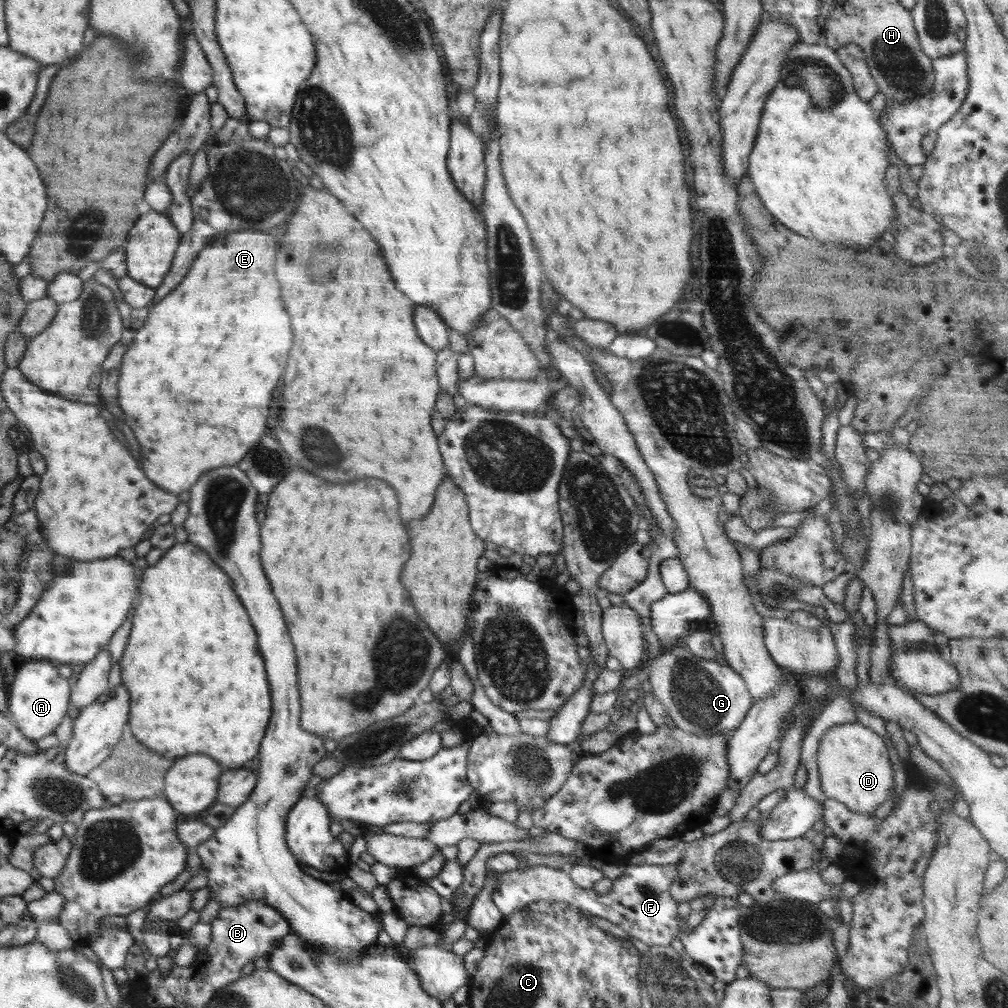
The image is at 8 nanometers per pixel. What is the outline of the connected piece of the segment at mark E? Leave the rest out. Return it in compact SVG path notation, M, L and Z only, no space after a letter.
M247 229L238 233L216 235L214 244L204 248L196 262L192 264L180 284L169 292L160 302L150 309L150 314L144 326L136 332L136 338L127 346L121 360L120 380L118 380L118 402L124 412L124 422L130 426L132 434L140 444L140 456L144 464L144 472L148 472L151 481L162 490L178 495L184 490L189 491L200 476L218 466L234 466L240 462L252 446L258 444L256 440L262 438L266 428L266 416L270 412L272 392L286 368L288 350L292 348L292 330L290 318L280 300L280 286L274 278L274 264L276 264L276 240L269 232Z

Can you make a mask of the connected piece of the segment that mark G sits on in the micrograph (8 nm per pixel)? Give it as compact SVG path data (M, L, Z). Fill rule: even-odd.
M681 641L663 650L652 663L645 661L650 670L652 694L666 708L676 726L694 736L724 734L726 737L742 724L752 698L738 672L730 665L722 665L716 659L708 660L690 652Z

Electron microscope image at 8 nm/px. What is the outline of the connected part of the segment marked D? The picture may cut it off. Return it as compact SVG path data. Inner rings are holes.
M859 721L829 728L820 739L816 756L821 787L827 798L841 802L852 813L874 815L894 787L889 749L876 732Z

